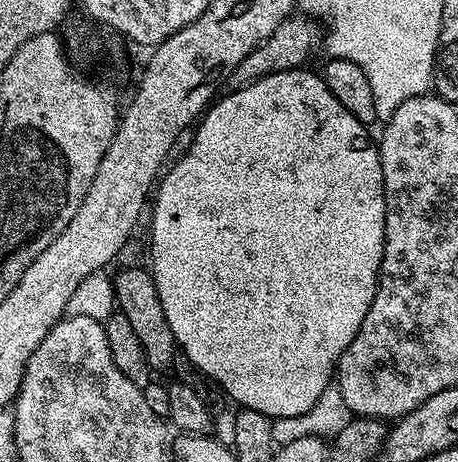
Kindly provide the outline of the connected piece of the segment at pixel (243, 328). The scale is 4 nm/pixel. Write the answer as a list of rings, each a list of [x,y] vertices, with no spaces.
[[[290,68],[280,74],[268,74],[248,86],[227,91],[223,100],[215,99],[197,121],[190,149],[179,158],[178,164],[169,165],[170,173],[168,168],[157,181],[149,213],[148,268],[154,277],[160,306],[164,306],[164,318],[168,318],[168,326],[181,355],[183,352],[202,371],[199,373],[205,379],[219,384],[227,397],[238,403],[239,409],[256,410],[274,420],[296,418],[312,410],[316,398],[320,398],[335,379],[339,358],[344,350],[348,350],[352,338],[356,338],[360,322],[364,322],[364,314],[368,314],[368,306],[372,306],[384,250],[386,195],[375,137],[370,137],[371,129],[367,125],[352,118],[352,114],[336,102],[332,90],[328,90],[317,71],[306,71]]]

